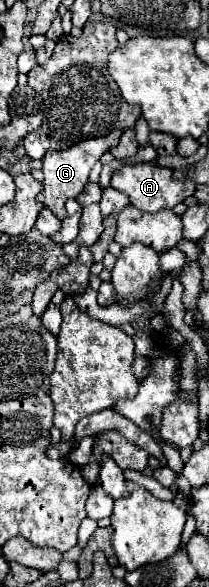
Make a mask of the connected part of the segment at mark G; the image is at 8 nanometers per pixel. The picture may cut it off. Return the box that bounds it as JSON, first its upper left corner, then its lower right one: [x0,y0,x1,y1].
[37,131,123,219]

